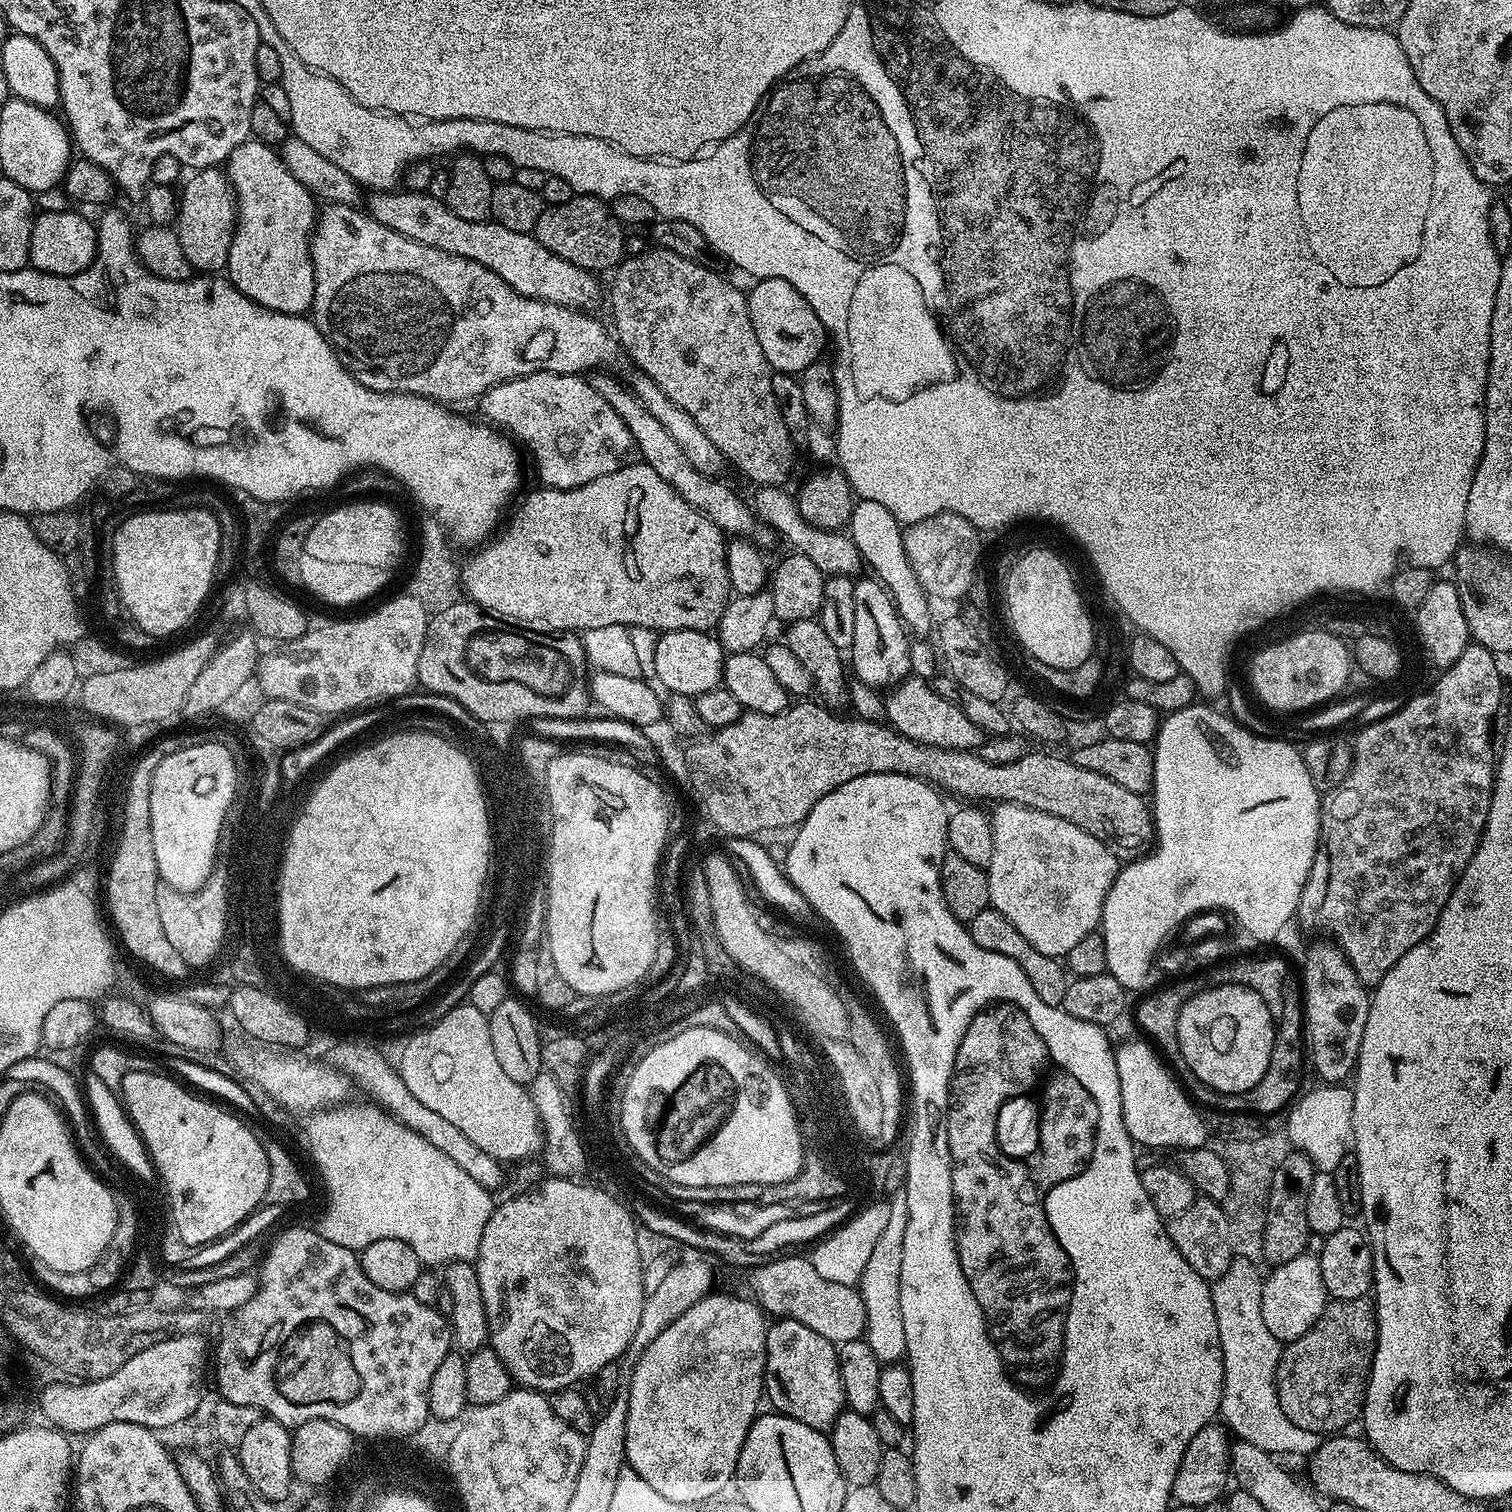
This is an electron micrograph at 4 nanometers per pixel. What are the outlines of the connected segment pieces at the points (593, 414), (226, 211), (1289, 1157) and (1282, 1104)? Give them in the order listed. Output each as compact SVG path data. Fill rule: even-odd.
M535 372L494 385L479 397L480 412L491 427L507 434L532 455L539 483L545 488L577 488L602 474L614 474L637 455L626 422L614 414L583 375Z
M219 167L201 168L193 171L188 181L183 181L184 189L178 192L175 230L178 242L182 242L182 254L186 254L186 262L200 274L220 274L228 267L230 242L236 229L236 195L232 193L232 183Z
M1297 1150L1286 1154L1286 1158L1275 1171L1265 1222L1263 1259L1270 1262L1269 1265L1290 1262L1290 1258L1305 1255L1310 1231L1306 1222L1306 1197L1310 1195L1310 1182L1314 1182L1316 1174L1317 1168L1310 1158L1306 1153Z
M1289 991L1284 998L1284 1008L1278 1013L1276 1037L1270 1054L1270 1066L1266 1066L1266 1074L1262 1074L1262 1082L1258 1082L1258 1086L1237 1096L1223 1096L1221 1092L1215 1092L1210 1086L1206 1086L1206 1082L1197 1080L1191 1074L1183 1077L1182 1084L1201 1105L1209 1104L1210 1107L1216 1108L1220 1103L1224 1103L1232 1112L1261 1112L1262 1115L1268 1116L1271 1112L1282 1111L1281 1113L1283 1113L1297 1099L1298 1093L1301 1091L1300 1083L1304 1080L1304 1068L1306 1072L1302 996L1299 991Z

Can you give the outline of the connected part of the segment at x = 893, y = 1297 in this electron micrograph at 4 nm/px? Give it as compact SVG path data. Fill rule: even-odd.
M897 1185L888 1198L888 1216L886 1227L874 1246L870 1259L866 1262L866 1269L860 1276L858 1290L865 1304L866 1328L864 1338L874 1350L874 1354L881 1363L897 1363L906 1354L906 1334L903 1329L902 1312L900 1306L901 1268L903 1243L906 1236L906 1225L909 1222L909 1206L906 1188Z

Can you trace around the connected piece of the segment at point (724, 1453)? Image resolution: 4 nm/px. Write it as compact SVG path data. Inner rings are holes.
M709 1294L703 1296L698 1302L694 1302L694 1306L690 1306L690 1310L686 1310L682 1314L682 1318L674 1318L674 1322L670 1322L670 1326L666 1326L666 1330L662 1330L662 1334L658 1334L658 1338L654 1338L654 1342L650 1342L650 1346L646 1346L646 1350L642 1354L642 1358L638 1358L638 1362L630 1369L630 1376L632 1381L627 1381L626 1391L628 1394L628 1413L626 1414L626 1446L624 1447L624 1458L627 1467L636 1471L648 1485L658 1494L662 1494L662 1498L666 1498L669 1504L678 1503L696 1503L708 1500L712 1497L719 1497L724 1491L723 1488L733 1483L736 1474L736 1463L740 1457L742 1446L746 1442L746 1434L750 1430L750 1426L756 1420L758 1413L761 1411L760 1400L762 1404L762 1397L765 1395L764 1391L764 1367L766 1366L766 1334L768 1333L769 1321L766 1319L764 1309L758 1305L755 1299L744 1296L716 1296L717 1294Z

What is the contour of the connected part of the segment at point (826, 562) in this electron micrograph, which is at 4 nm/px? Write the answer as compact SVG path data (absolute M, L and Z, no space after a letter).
M760 486L755 491L752 500L750 498L750 507L756 516L764 524L771 526L777 537L784 539L785 536L792 543L791 547L795 551L806 554L806 558L810 558L810 562L814 562L814 566L818 566L818 570L824 573L825 577L851 576L856 578L863 573L860 571L865 571L864 560L848 534L840 530L825 531L811 524L810 521L804 520L799 512L797 501L792 496L788 497L783 487Z

